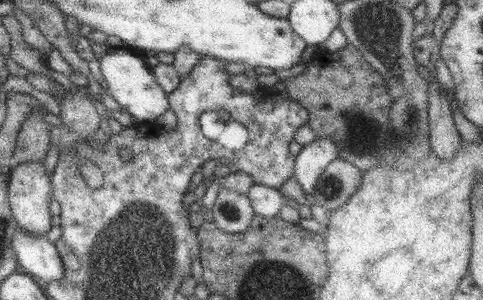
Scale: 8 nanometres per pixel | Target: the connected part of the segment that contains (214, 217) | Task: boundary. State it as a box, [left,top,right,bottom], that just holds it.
[211,187,254,234]

